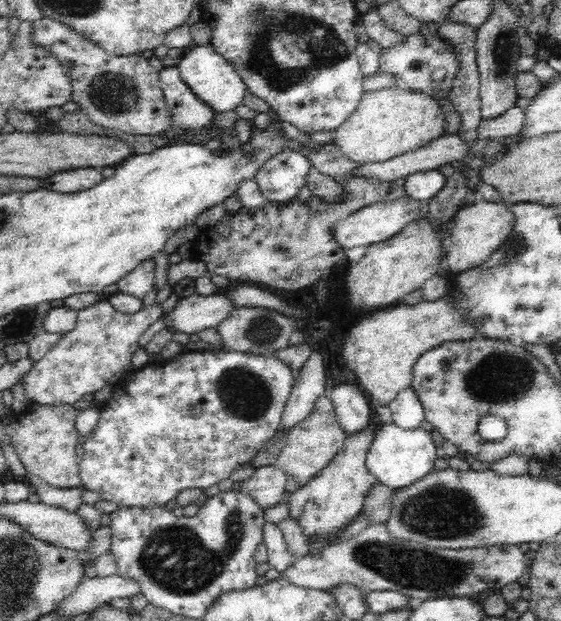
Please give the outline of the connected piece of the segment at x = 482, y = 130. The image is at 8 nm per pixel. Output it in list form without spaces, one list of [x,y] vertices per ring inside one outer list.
[[[513,106],[501,116],[489,120],[481,119],[477,129],[480,140],[499,139],[518,134],[525,118],[524,109]]]

